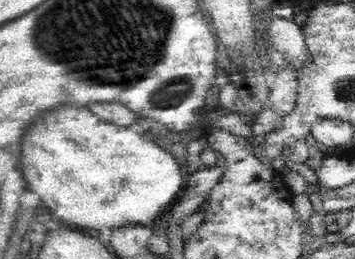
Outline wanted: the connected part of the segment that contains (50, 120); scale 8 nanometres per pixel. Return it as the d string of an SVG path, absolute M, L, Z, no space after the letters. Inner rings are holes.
M73 104L47 108L23 126L17 164L26 190L41 196L41 202L57 218L81 228L117 228L123 222L151 226L184 186L179 164L168 152L125 126L109 124L91 110Z

